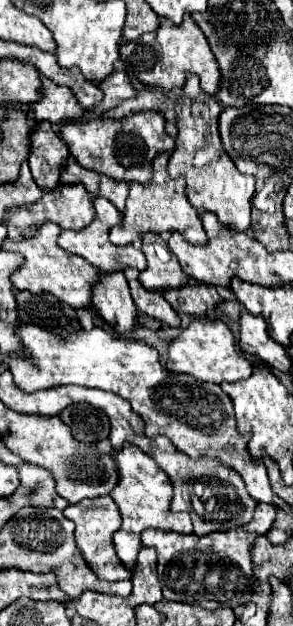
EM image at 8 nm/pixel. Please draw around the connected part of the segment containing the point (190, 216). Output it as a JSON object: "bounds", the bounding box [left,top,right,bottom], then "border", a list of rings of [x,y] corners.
{"bounds":[110,153,208,245],"border":[[[160,153],[158,159],[154,159],[154,177],[142,185],[140,181],[130,181],[128,187],[128,199],[126,199],[126,213],[122,213],[122,223],[114,225],[110,229],[110,241],[116,245],[128,245],[136,243],[146,231],[154,233],[170,233],[180,231],[184,239],[192,245],[206,245],[208,237],[202,227],[200,215],[196,209],[188,203],[184,193],[184,179],[172,179],[166,171],[168,157],[166,153]]]}

